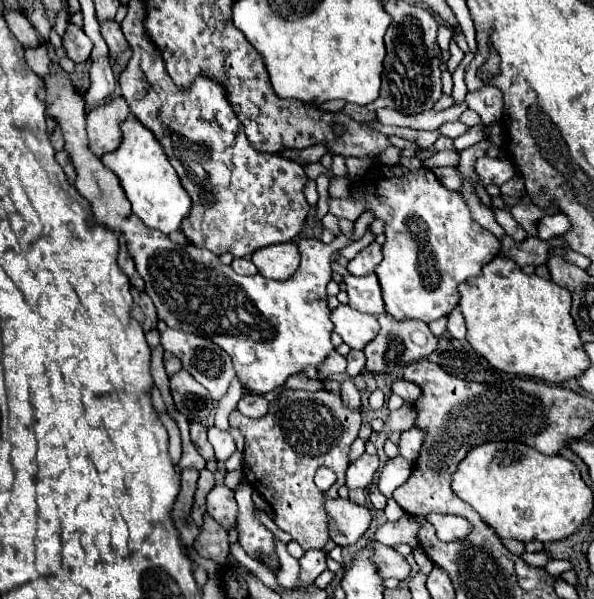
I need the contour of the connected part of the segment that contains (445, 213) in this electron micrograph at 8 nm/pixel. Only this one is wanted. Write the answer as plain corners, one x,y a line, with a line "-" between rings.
375,164
365,178
359,181
362,190
361,199
349,196
345,200
329,200
329,212
337,218
355,222
364,210
375,212
377,218
385,222
385,244
383,244
383,262
377,266
375,274
379,278
385,310
395,320
421,320
433,322
441,316
447,316
459,302
457,286
467,278
481,274
481,268
499,254
501,242
471,216
471,210
465,198
457,192
447,190
439,178
429,168
409,170
405,166
381,166

